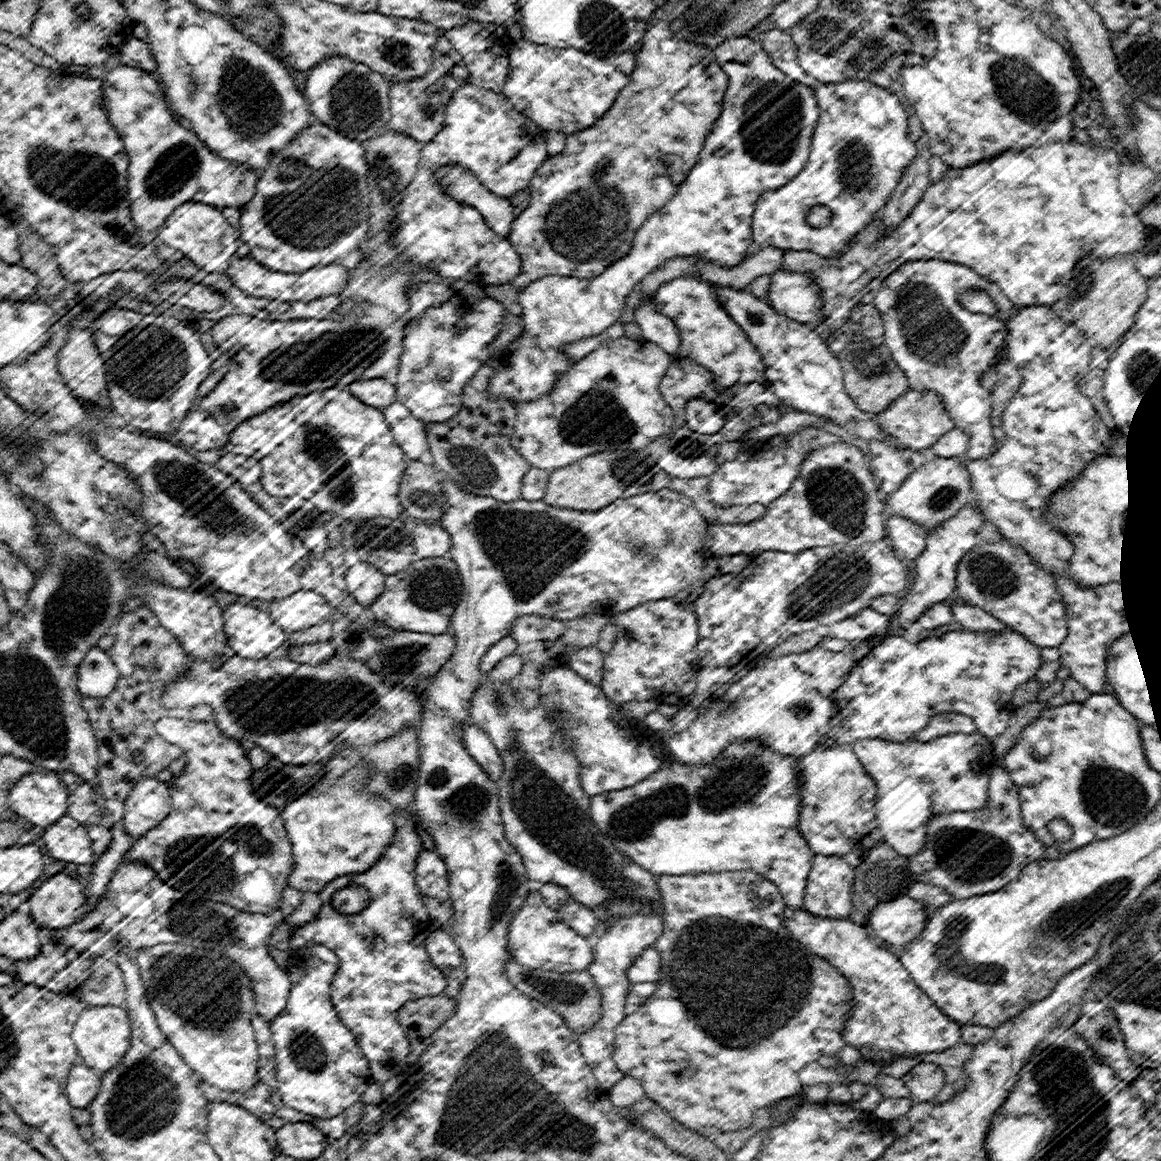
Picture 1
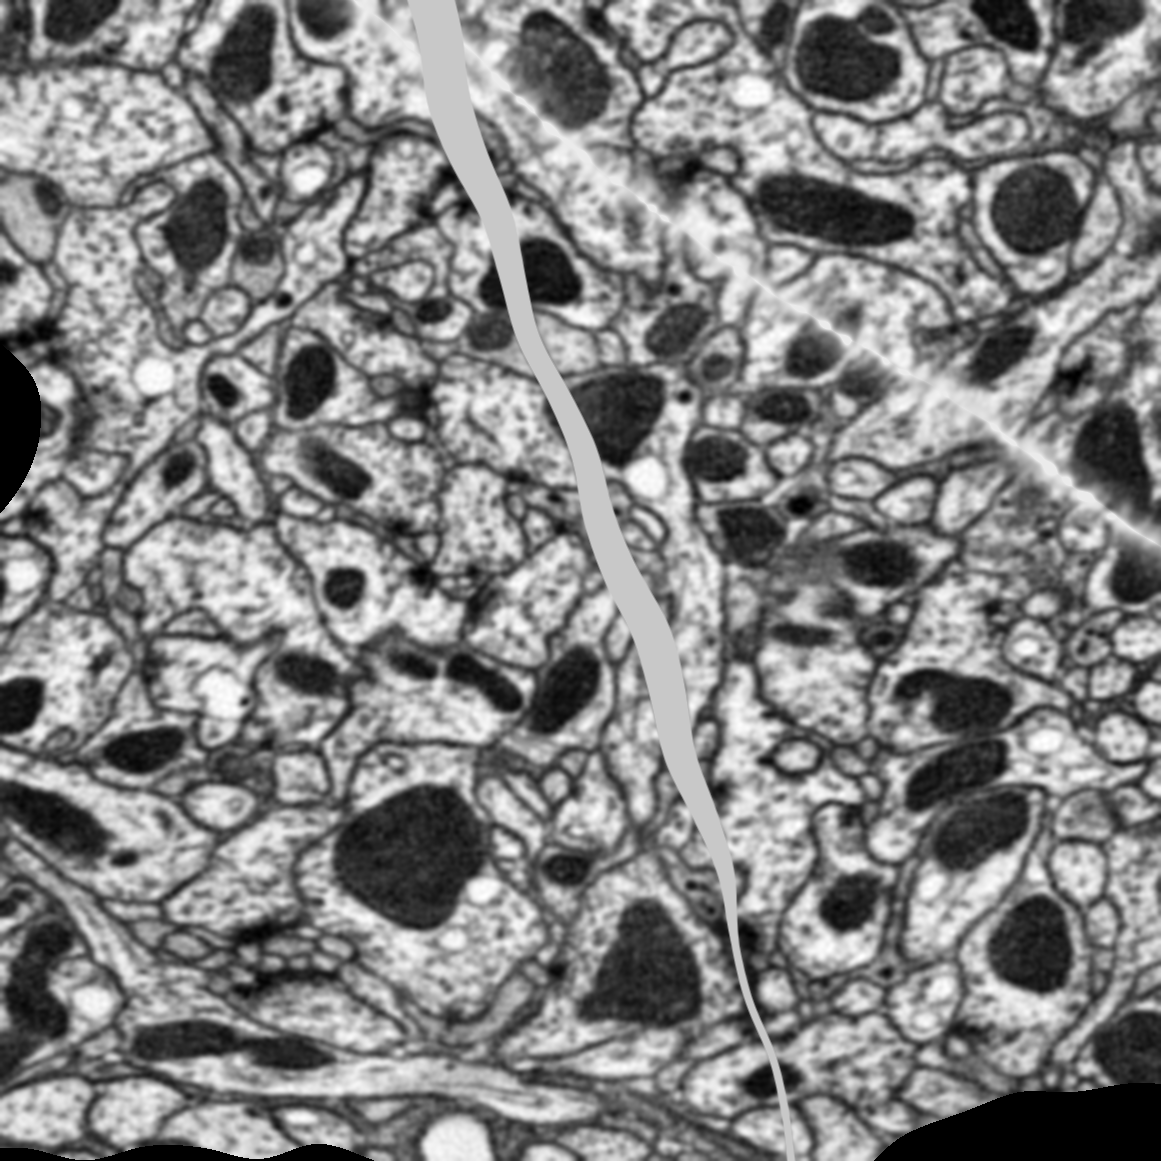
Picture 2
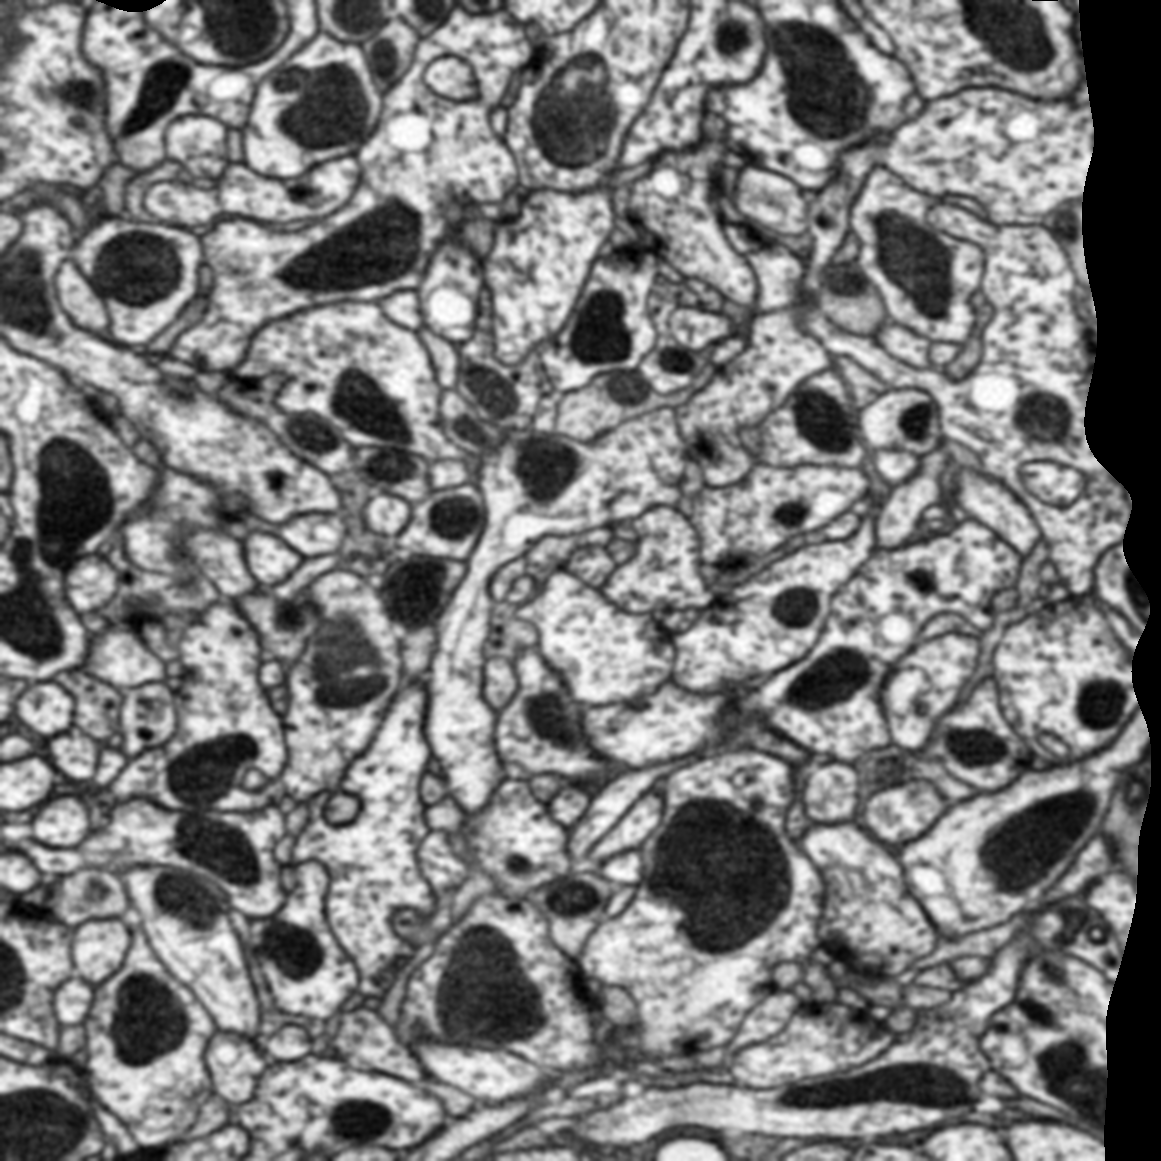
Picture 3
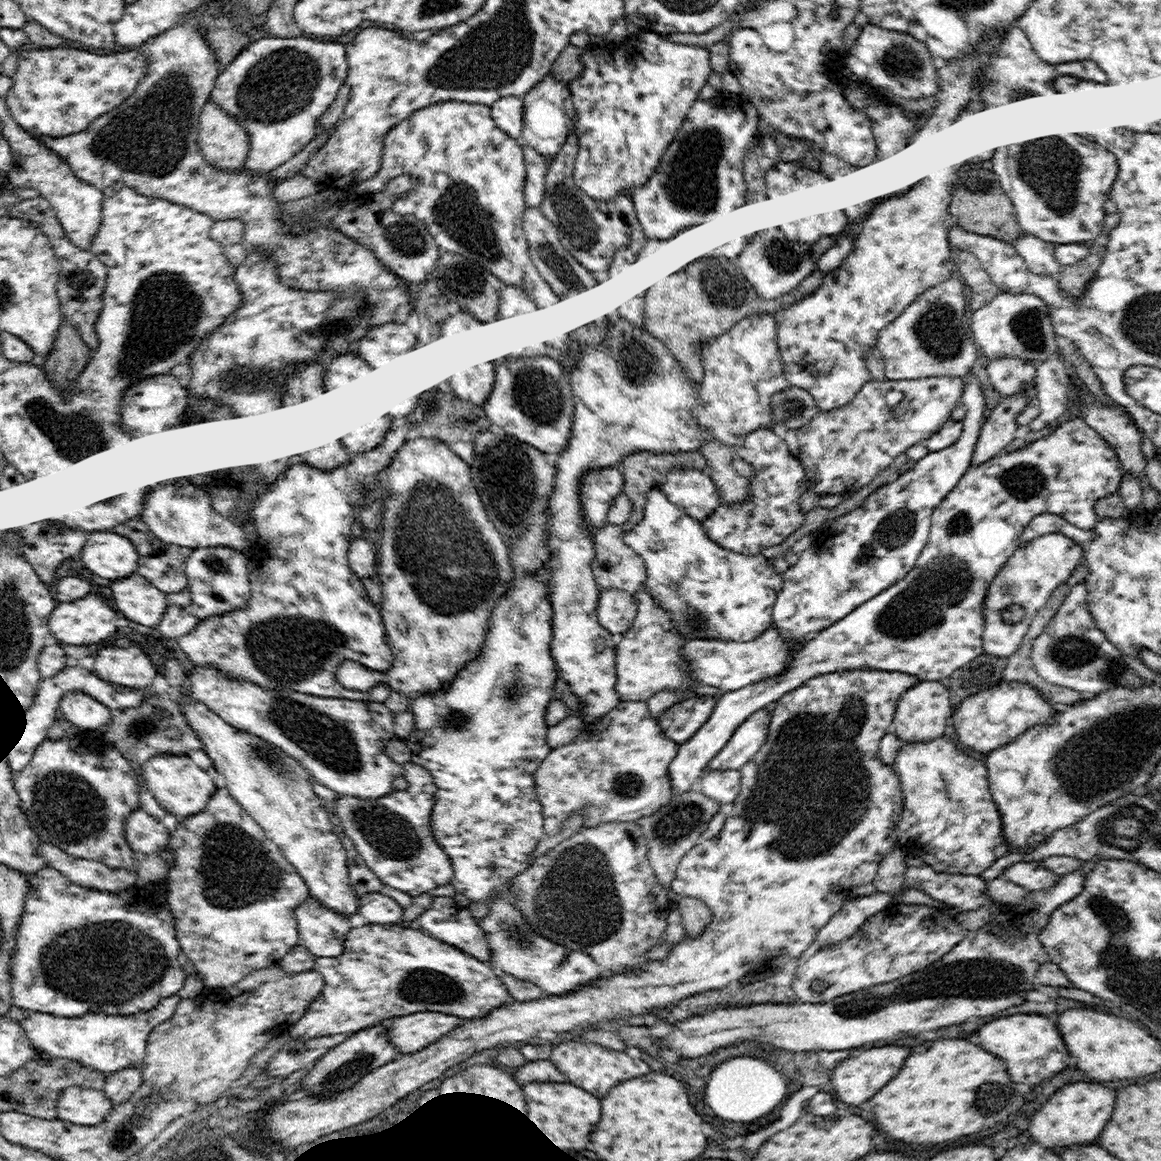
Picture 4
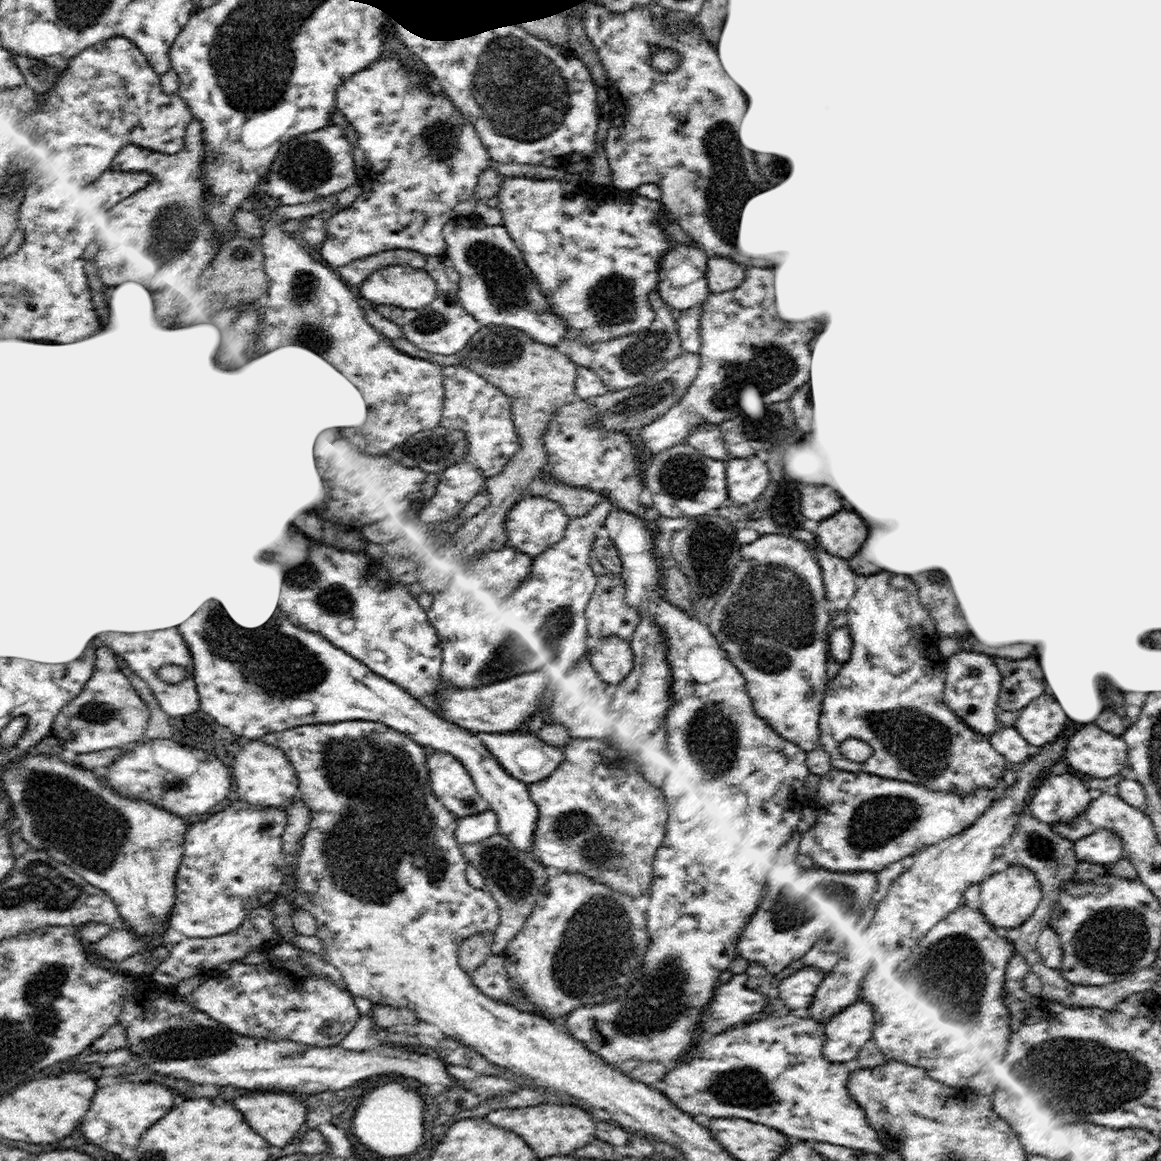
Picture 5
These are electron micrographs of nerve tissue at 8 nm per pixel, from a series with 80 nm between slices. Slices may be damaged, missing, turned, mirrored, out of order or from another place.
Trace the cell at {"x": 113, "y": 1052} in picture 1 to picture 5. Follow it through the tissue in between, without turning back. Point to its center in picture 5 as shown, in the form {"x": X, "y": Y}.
{"x": 1007, "y": 899}

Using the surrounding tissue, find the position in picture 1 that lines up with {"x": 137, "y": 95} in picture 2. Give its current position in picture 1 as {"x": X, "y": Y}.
{"x": 974, "y": 193}

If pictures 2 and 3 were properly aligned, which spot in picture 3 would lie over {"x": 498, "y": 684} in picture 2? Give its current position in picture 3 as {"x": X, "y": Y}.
{"x": 633, "y": 711}

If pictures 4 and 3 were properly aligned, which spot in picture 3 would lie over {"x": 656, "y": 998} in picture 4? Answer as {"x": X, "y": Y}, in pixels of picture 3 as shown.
{"x": 588, "y": 1083}

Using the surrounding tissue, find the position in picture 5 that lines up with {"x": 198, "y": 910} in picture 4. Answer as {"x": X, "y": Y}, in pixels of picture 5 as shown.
{"x": 987, "y": 1024}

